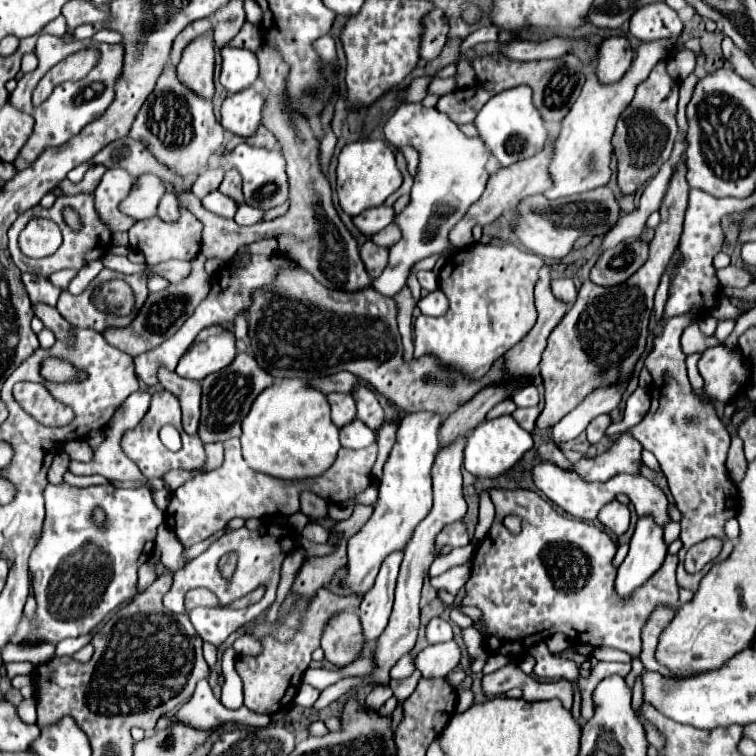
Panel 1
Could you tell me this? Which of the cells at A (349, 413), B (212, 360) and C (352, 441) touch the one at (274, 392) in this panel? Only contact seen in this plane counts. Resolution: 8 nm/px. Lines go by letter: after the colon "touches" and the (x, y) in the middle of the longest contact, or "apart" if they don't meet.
A: touches (329, 412)
B: apart
C: touches (339, 437)

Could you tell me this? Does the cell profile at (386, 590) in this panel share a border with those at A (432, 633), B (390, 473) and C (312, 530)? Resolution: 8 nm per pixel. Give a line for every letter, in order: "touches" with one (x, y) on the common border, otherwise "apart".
A: apart
B: touches (380, 568)
C: apart

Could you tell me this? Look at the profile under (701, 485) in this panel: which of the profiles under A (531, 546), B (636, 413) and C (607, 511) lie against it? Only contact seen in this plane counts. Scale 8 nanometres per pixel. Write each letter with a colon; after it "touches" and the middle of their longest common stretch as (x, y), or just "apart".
A: touches (675, 572)
B: touches (645, 413)
C: apart

